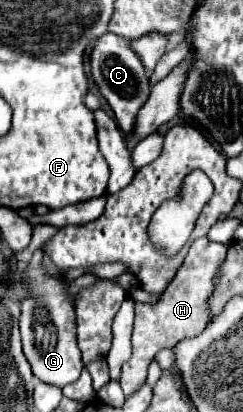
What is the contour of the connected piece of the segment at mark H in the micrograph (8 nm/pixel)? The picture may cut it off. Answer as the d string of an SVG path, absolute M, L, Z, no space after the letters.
M207 237L195 240L178 270L172 286L164 290L158 302L154 304L140 304L134 302L134 332L132 332L132 356L128 362L122 364L122 390L126 396L134 394L146 380L148 366L158 350L172 348L176 342L184 338L198 336L208 324L206 300L214 288L214 276L218 266L226 256L226 246L210 241Z

